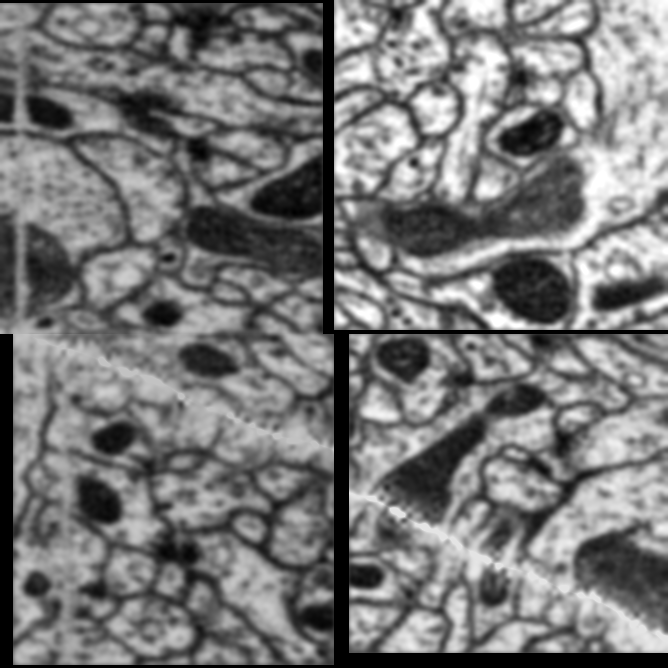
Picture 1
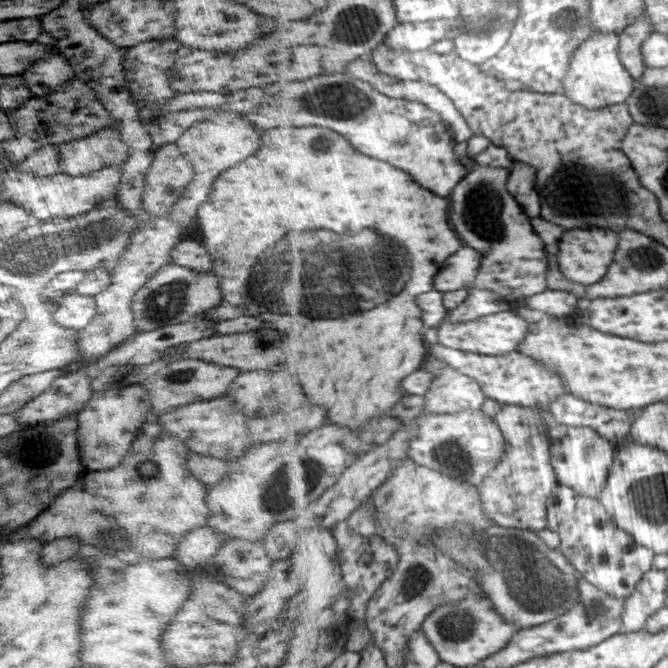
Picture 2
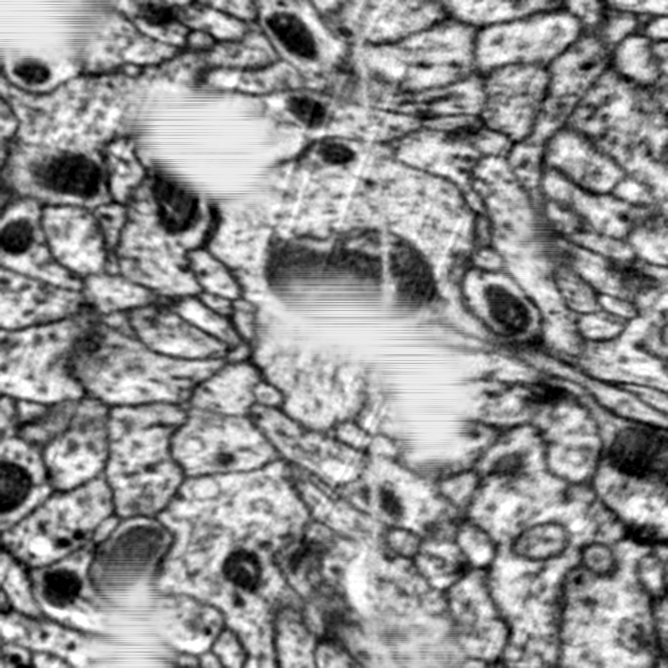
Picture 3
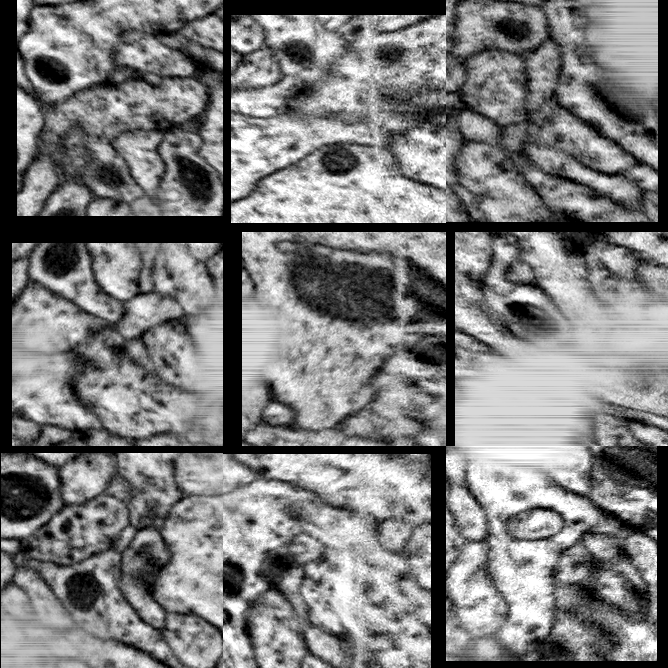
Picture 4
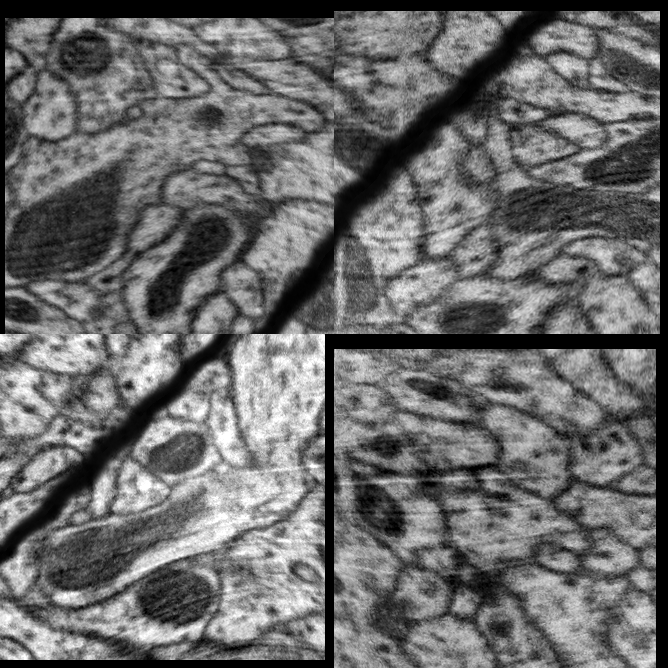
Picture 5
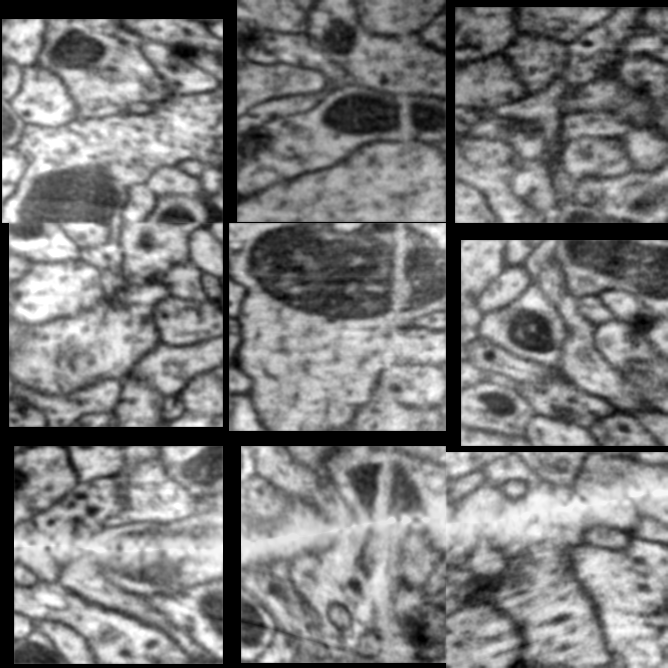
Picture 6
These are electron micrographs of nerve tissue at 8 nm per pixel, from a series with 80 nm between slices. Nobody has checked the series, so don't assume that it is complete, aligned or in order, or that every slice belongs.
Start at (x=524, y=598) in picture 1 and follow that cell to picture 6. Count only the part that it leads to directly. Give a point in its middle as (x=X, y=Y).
(x=184, y=280)

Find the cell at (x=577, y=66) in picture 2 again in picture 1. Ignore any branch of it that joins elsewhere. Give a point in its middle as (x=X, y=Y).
(x=377, y=405)

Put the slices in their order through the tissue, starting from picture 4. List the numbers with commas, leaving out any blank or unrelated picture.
4, 3, 2, 6, 5, 1

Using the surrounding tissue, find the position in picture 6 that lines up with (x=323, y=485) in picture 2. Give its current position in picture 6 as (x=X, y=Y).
(x=355, y=501)

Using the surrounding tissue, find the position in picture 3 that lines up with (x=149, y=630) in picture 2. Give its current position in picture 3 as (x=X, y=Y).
(x=512, y=626)

